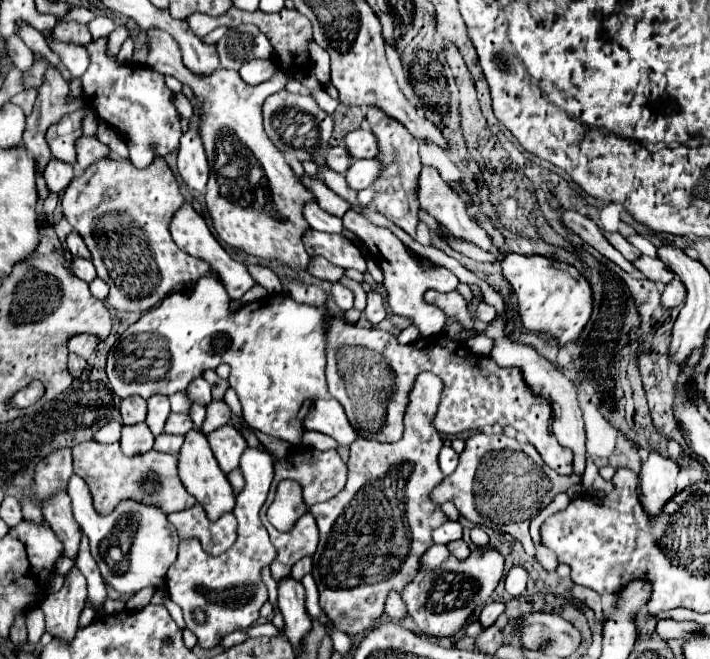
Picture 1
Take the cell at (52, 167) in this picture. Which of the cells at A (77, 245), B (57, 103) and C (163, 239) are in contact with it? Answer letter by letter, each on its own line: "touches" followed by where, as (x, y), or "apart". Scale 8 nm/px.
A: apart
B: touches (45, 166)
C: touches (67, 186)

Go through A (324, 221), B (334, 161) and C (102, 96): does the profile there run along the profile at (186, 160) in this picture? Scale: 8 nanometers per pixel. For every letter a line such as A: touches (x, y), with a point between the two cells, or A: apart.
A: apart
B: apart
C: touches (179, 141)

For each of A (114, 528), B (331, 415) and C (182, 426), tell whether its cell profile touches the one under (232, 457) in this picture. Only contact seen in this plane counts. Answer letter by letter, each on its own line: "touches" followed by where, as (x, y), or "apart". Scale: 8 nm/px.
A: apart
B: apart
C: apart

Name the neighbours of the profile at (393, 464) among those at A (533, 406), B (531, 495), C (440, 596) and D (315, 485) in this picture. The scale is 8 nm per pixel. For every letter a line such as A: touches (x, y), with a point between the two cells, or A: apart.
A: touches (406, 407)
B: touches (432, 491)
C: touches (419, 565)
D: touches (337, 492)

